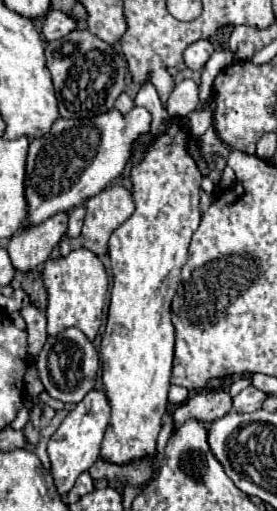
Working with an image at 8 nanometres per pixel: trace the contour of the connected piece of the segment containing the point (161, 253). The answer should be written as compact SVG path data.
M172 119L170 125L168 125L168 131L162 133L162 137L156 139L156 143L152 147L148 147L146 151L146 157L142 163L134 165L132 167L132 197L134 197L134 203L136 203L136 211L132 213L132 217L128 221L124 221L110 237L110 243L108 243L108 257L110 257L110 267L112 267L112 295L110 295L110 309L108 309L108 321L106 321L106 331L104 331L104 337L102 337L102 345L100 345L100 353L102 353L102 383L104 383L104 393L108 397L108 403L110 403L110 425L104 433L104 441L102 441L102 451L100 451L100 457L106 461L106 463L116 463L116 465L130 465L138 459L146 459L146 457L156 457L156 439L158 439L158 433L160 433L160 427L162 427L162 415L166 413L166 405L168 405L168 387L170 387L170 371L172 371L172 359L174 359L174 327L172 327L172 321L170 321L170 303L172 303L172 297L180 285L180 269L182 265L186 263L186 257L188 257L188 243L190 243L190 237L192 233L198 229L200 225L200 207L198 207L198 201L200 201L200 181L202 181L202 175L194 163L192 157L188 157L188 151L186 151L186 141L188 141L188 131L186 131L186 125L176 125L178 119Z

